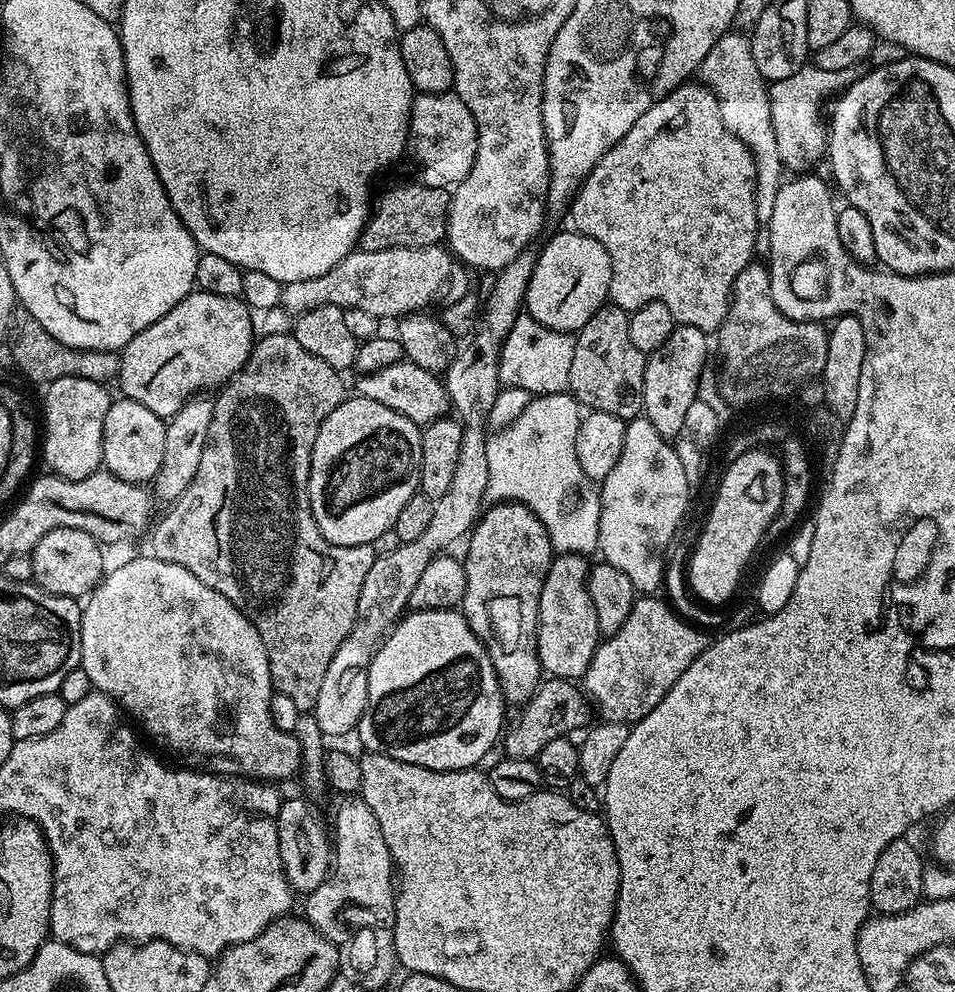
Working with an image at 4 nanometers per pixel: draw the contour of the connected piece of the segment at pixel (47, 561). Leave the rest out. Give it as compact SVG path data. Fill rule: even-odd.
M77 528L50 530L31 550L32 580L39 588L55 596L84 598L105 575L102 545L90 534Z

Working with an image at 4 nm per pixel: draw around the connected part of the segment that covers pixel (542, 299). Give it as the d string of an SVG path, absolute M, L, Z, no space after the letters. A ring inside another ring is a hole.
M575 230L567 231L550 237L544 249L539 249L534 274L530 274L524 295L524 308L542 326L575 334L608 300L612 263L602 242L594 242L594 238Z

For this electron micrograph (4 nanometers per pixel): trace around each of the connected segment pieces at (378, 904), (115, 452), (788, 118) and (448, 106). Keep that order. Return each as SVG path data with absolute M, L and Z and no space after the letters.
M352 794L343 800L332 821L333 867L329 880L305 899L304 918L331 940L338 932L338 914L348 903L374 910L375 925L382 930L390 930L396 917L394 865L378 818L362 796Z
M127 398L113 399L106 410L106 422L102 426L102 464L111 475L131 484L147 485L155 481L162 466L162 450L166 446L165 421L154 410L146 410L142 402Z
M801 66L797 72L781 81L774 81L768 88L770 110L774 128L774 139L778 142L778 154L785 169L793 168L800 174L811 164L816 164L826 156L826 124L820 121L820 103L835 97L849 88L861 76L859 67L850 70L822 70L815 66Z
M452 92L419 93L412 101L408 123L408 148L417 160L441 185L455 186L470 174L478 150L478 130L472 111Z

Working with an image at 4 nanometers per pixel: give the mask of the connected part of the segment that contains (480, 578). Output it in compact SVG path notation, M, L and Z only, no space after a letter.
M496 502L491 506L485 507L482 512L482 518L477 519L470 535L467 537L468 557L463 557L463 564L466 572L466 590L462 601L462 611L466 622L470 626L470 630L474 630L474 634L482 641L485 648L490 654L490 662L496 671L496 677L500 683L500 689L504 695L505 701L509 705L523 706L527 704L530 697L535 694L536 689L542 683L542 669L540 667L540 659L538 658L538 646L536 645L536 627L540 625L540 595L542 594L542 582L546 582L546 574L550 570L554 559L554 549L550 538L546 534L546 530L542 526L539 518L531 512L525 504L514 504L511 502Z

